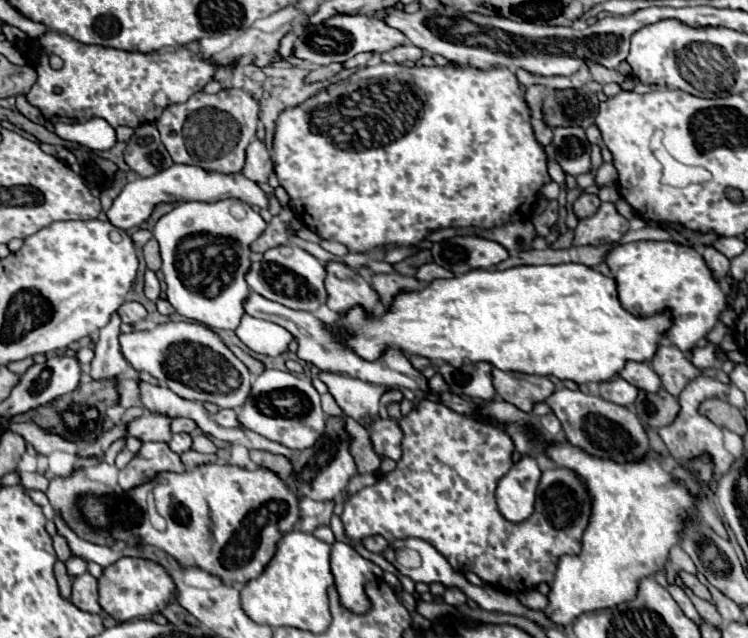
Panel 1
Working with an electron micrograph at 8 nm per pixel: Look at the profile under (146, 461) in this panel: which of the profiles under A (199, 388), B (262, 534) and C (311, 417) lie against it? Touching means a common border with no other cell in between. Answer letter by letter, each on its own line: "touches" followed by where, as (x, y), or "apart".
A: apart
B: touches (152, 479)
C: apart

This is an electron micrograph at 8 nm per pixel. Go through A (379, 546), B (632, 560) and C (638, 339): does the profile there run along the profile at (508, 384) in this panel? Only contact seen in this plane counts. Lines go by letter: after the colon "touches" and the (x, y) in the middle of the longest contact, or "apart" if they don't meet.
A: apart
B: touches (514, 405)
C: touches (522, 372)

